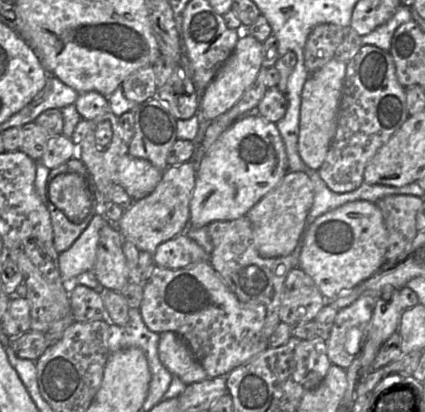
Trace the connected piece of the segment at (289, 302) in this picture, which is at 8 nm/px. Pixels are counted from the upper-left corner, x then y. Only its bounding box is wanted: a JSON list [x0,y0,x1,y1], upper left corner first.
[280,266,326,327]

